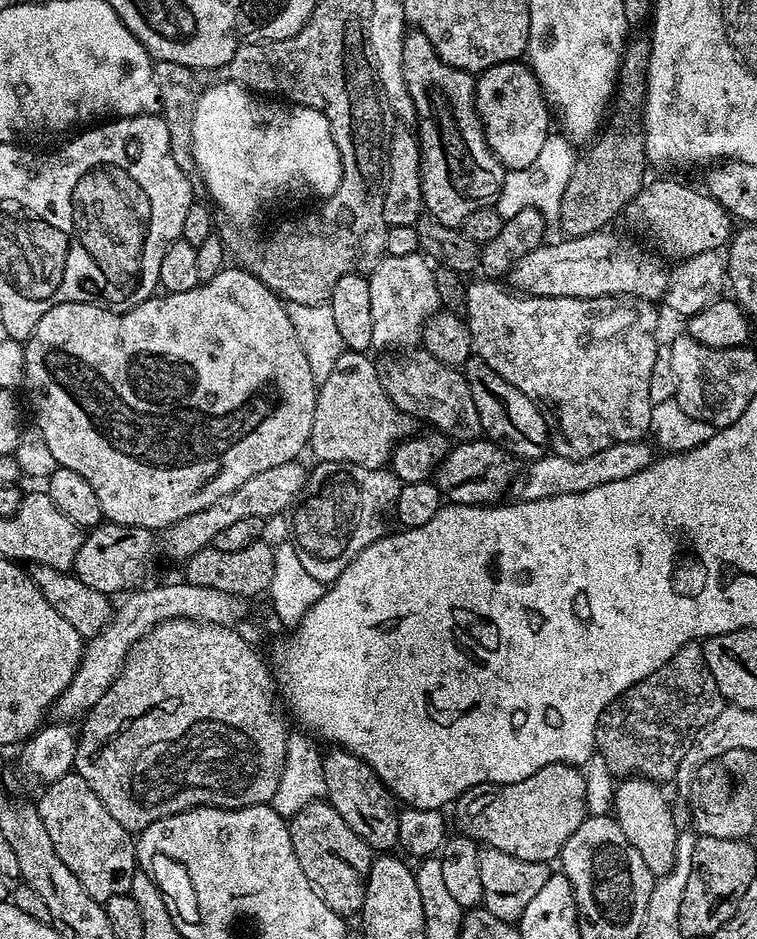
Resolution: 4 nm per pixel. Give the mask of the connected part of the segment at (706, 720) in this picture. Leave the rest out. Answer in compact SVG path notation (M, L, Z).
M693 642L682 646L666 666L654 670L642 682L630 686L606 710L602 710L602 718L598 718L596 727L596 752L604 759L604 764L616 775L616 778L627 778L633 774L647 776L649 780L665 782L676 772L676 767L688 759L690 746L696 735L707 724L714 722L718 714L726 706L722 693L718 690L718 682L714 682L714 674L710 674L710 666L706 666L704 649Z

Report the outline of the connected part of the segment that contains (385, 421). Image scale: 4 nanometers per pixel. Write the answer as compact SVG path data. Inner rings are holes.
M344 351L338 358L338 362L334 362L334 370L330 370L328 377L319 381L318 391L316 393L316 405L314 406L314 426L310 426L310 438L308 439L308 448L317 457L315 458L320 462L346 462L354 466L366 466L367 468L383 468L391 461L392 452L396 449L396 445L401 440L405 440L408 436L413 435L417 431L417 421L408 416L402 410L398 410L398 406L394 406L394 402L386 394L384 389L384 382L382 379L381 369L378 364L371 360L371 355L363 352L350 352Z

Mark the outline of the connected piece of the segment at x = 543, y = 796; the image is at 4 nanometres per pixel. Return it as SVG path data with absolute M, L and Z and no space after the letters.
M551 764L526 778L513 784L479 784L460 795L455 801L456 820L460 823L459 831L481 845L497 848L516 858L528 862L548 864L560 855L562 846L582 826L582 822L590 815L588 809L588 784L579 767L574 764Z

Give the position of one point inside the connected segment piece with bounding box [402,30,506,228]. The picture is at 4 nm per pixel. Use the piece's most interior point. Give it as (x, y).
(460, 174)

